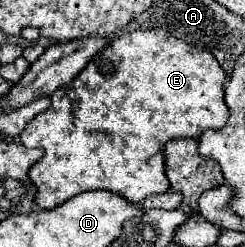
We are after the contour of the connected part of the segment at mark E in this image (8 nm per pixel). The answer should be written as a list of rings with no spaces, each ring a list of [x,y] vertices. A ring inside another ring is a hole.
[[[164,28],[134,30],[112,40],[86,64],[74,82],[50,96],[52,106],[34,116],[20,134],[24,146],[44,148],[44,158],[30,170],[30,180],[38,188],[36,204],[40,208],[56,208],[86,190],[110,190],[134,204],[140,204],[146,196],[168,192],[164,160],[152,162],[152,158],[164,152],[168,140],[200,138],[202,132],[220,130],[226,124],[224,84],[226,72],[208,50],[186,44]]]

